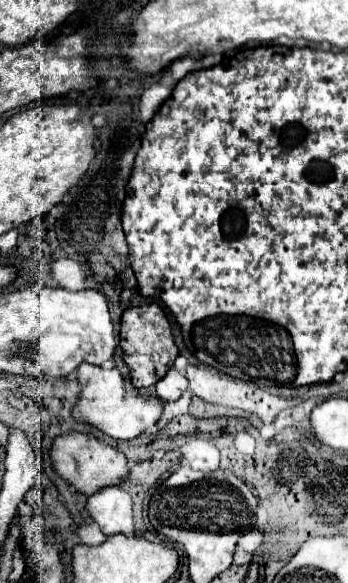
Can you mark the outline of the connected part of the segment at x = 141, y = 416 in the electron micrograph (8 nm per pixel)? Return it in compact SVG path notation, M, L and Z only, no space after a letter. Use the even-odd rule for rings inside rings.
M82 363L78 367L78 383L80 395L76 405L72 407L72 419L76 419L78 423L86 423L94 429L100 429L112 439L134 439L146 427L154 425L162 415L164 401L152 397L146 399L140 397L134 389L128 389L128 381L122 381L122 375L116 367L102 369L90 363Z

